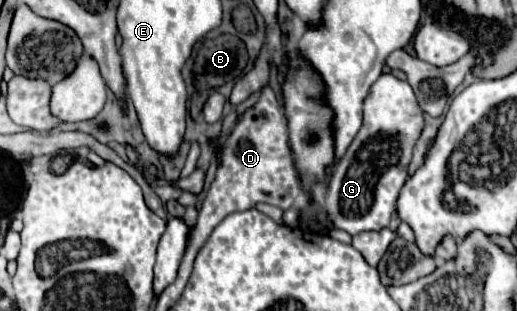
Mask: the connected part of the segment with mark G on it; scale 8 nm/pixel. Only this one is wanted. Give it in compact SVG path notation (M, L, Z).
M385 73L373 83L363 101L363 125L327 181L325 211L333 227L357 235L363 231L379 231L389 225L399 189L409 175L407 167L411 163L413 147L425 125L423 115L425 113L407 81Z

